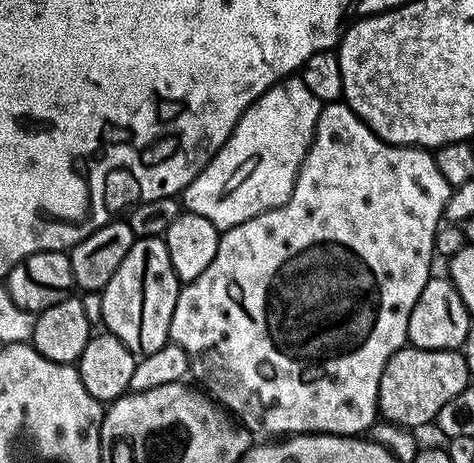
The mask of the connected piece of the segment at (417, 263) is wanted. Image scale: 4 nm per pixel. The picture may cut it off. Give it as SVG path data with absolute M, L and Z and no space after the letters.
M343 100L327 102L318 115L312 145L300 165L287 203L254 215L254 219L246 219L246 223L238 223L238 227L223 230L210 267L180 290L178 303L174 303L174 319L170 319L168 335L171 344L186 351L191 376L196 376L195 384L253 435L333 433L336 437L354 437L367 434L378 421L378 383L382 383L382 371L386 371L389 359L399 349L405 348L410 311L414 311L414 303L418 303L422 287L426 287L428 278L433 276L436 231L445 220L444 209L452 191L453 186L442 179L442 171L438 171L436 158L429 150L386 143L374 135L374 131L370 131L366 122Z

